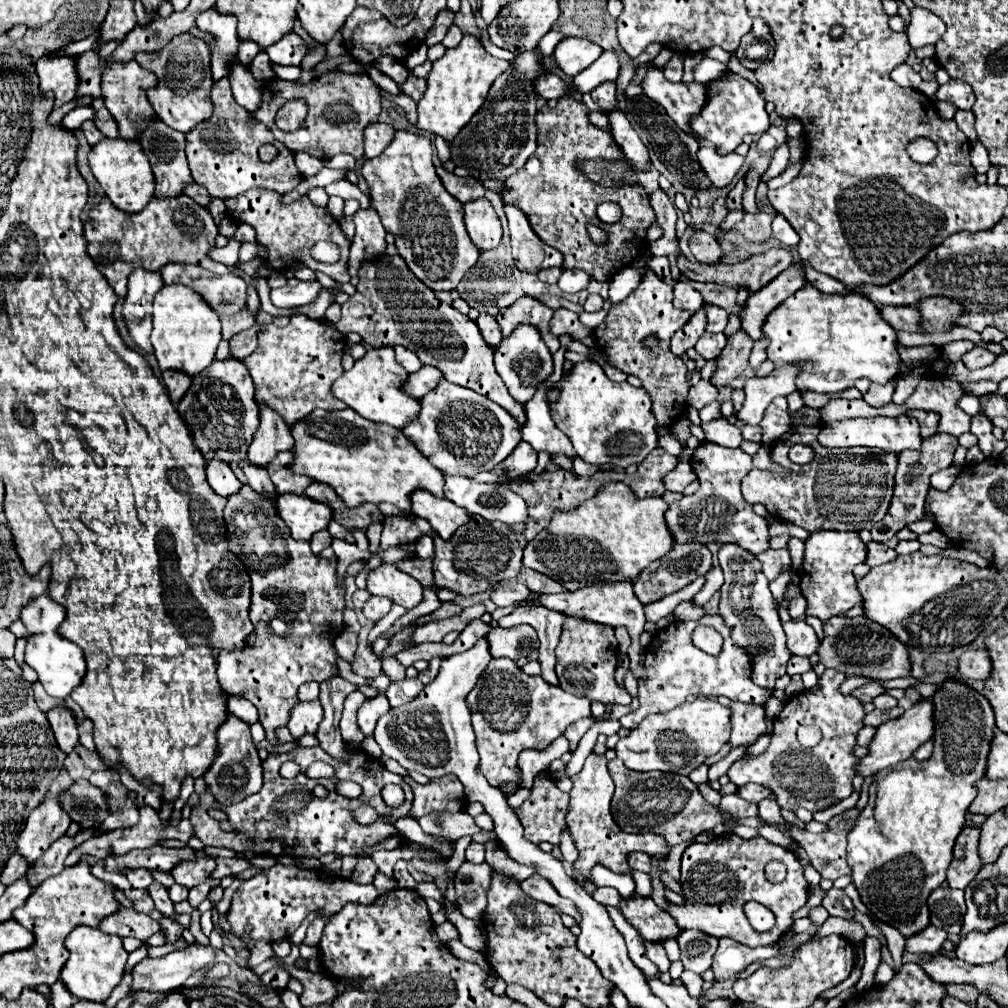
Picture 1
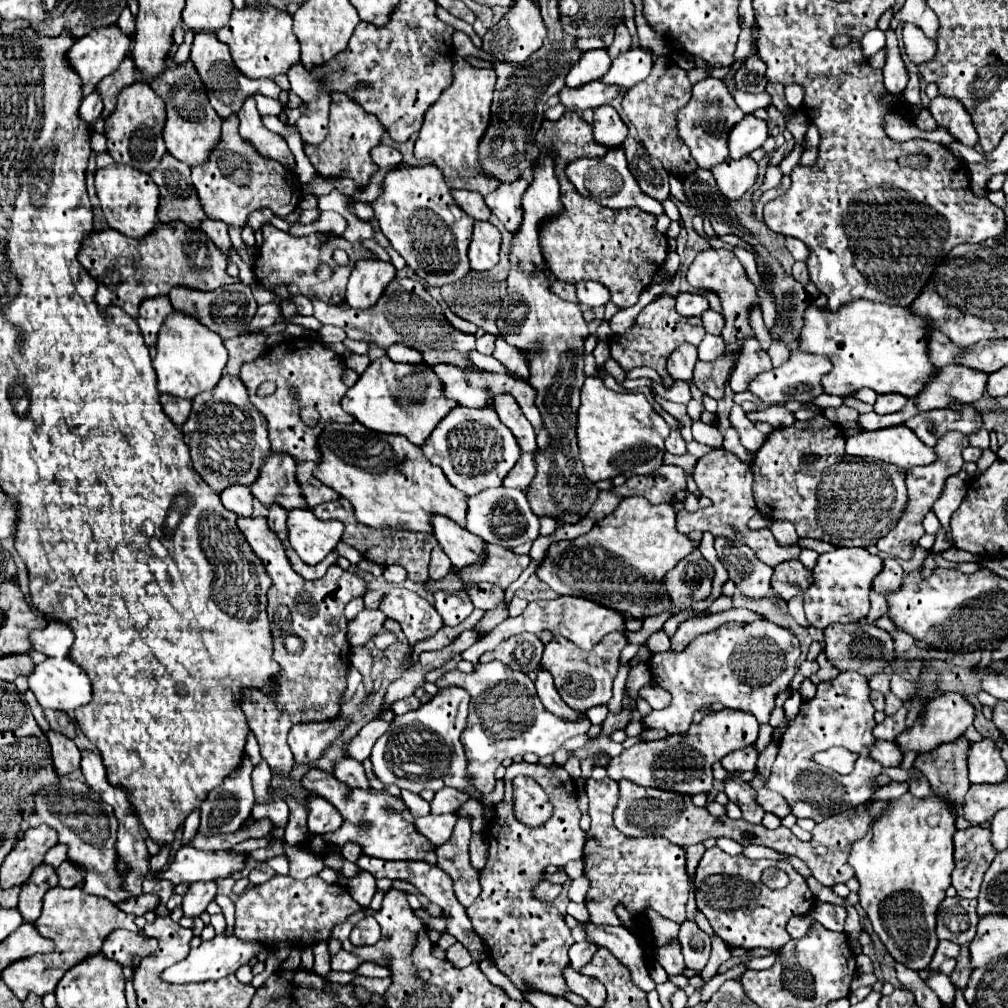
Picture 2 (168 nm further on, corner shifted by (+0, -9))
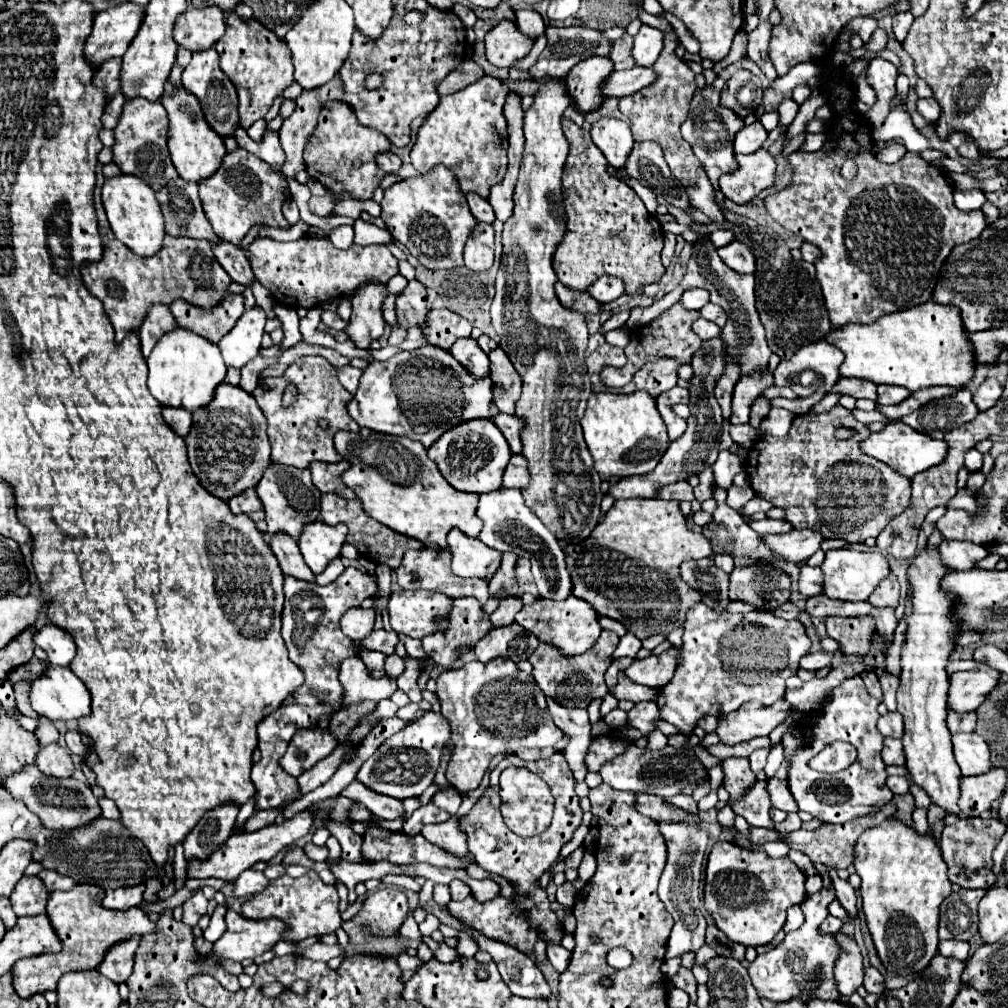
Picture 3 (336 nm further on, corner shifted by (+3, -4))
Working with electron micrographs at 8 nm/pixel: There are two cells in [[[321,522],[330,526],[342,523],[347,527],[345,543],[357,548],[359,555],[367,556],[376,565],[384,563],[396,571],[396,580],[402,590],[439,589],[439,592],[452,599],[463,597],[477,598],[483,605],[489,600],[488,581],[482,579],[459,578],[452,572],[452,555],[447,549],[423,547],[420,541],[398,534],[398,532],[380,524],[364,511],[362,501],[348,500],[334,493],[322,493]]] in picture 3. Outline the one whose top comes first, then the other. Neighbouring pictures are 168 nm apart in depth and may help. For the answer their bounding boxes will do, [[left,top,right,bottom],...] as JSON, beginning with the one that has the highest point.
[[320,493,423,571],[396,549,489,605]]

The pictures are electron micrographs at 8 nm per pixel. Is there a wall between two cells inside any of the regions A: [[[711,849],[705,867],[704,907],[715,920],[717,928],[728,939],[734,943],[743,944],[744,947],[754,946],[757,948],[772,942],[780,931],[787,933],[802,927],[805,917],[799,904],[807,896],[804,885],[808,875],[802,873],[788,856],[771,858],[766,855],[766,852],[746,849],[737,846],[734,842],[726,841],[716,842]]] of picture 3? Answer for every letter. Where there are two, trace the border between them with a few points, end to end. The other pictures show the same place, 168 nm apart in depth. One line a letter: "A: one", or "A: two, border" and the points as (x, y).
A: two, border (798, 905), (792, 905), (786, 911), (785, 922), (782, 926), (783, 930)

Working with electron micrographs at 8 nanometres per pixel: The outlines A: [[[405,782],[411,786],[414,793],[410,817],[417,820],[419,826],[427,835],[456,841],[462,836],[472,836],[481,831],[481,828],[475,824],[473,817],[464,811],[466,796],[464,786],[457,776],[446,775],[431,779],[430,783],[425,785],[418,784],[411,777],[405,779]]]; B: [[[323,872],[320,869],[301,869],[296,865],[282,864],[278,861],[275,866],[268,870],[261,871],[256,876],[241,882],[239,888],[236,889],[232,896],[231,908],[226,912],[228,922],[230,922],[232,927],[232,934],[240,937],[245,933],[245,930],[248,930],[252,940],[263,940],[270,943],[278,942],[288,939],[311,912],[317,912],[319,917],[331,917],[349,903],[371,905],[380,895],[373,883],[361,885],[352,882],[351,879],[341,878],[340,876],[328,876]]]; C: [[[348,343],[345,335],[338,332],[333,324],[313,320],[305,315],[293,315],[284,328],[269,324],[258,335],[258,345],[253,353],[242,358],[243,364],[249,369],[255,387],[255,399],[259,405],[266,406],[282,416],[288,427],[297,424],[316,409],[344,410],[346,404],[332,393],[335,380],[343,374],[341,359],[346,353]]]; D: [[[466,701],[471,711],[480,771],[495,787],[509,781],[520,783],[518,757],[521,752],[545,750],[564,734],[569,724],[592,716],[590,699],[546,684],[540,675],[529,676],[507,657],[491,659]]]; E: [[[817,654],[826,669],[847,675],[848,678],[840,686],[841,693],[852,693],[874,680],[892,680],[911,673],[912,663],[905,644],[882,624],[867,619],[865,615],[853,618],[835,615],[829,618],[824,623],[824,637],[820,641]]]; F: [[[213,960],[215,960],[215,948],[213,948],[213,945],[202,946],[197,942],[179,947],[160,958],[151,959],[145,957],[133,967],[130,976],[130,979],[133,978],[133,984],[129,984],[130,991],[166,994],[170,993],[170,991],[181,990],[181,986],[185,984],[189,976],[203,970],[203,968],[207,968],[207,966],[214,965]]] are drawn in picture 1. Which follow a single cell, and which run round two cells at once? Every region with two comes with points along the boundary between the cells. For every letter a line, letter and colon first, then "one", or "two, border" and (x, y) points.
A: two, border (463, 811), (432, 811), (416, 819)
B: one
C: one
D: one
E: two, border (847, 676), (859, 674), (874, 679)
F: one

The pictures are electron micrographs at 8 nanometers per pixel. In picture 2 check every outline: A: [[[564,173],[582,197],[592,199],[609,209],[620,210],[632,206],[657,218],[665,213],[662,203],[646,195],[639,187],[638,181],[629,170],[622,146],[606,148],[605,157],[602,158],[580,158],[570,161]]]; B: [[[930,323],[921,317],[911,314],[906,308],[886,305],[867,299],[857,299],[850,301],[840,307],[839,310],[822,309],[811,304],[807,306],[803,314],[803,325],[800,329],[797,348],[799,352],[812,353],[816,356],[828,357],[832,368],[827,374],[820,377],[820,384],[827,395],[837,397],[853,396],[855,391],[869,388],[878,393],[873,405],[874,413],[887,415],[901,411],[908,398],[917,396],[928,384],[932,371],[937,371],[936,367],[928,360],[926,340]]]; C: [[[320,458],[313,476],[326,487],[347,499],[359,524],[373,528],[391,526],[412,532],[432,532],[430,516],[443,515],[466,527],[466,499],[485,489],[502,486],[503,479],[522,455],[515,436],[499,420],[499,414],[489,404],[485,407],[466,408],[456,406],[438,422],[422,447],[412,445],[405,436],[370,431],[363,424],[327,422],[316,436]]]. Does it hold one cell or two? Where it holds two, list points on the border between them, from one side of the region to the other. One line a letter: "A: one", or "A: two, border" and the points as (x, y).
A: one
B: two, border (878, 394), (897, 393), (908, 397)
C: two, border (420, 447), (422, 453), (441, 470), (444, 476), (460, 491), (468, 495)

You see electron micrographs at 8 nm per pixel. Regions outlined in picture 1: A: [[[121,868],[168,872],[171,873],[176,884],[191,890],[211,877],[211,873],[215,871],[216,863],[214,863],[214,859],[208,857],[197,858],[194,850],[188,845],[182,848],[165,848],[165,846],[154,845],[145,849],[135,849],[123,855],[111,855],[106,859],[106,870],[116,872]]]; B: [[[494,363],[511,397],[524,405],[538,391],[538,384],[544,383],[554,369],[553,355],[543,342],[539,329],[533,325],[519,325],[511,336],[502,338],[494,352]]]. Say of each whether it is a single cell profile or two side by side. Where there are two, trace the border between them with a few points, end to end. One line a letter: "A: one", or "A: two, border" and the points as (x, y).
A: two, border (197, 858), (178, 863), (171, 872)
B: one

